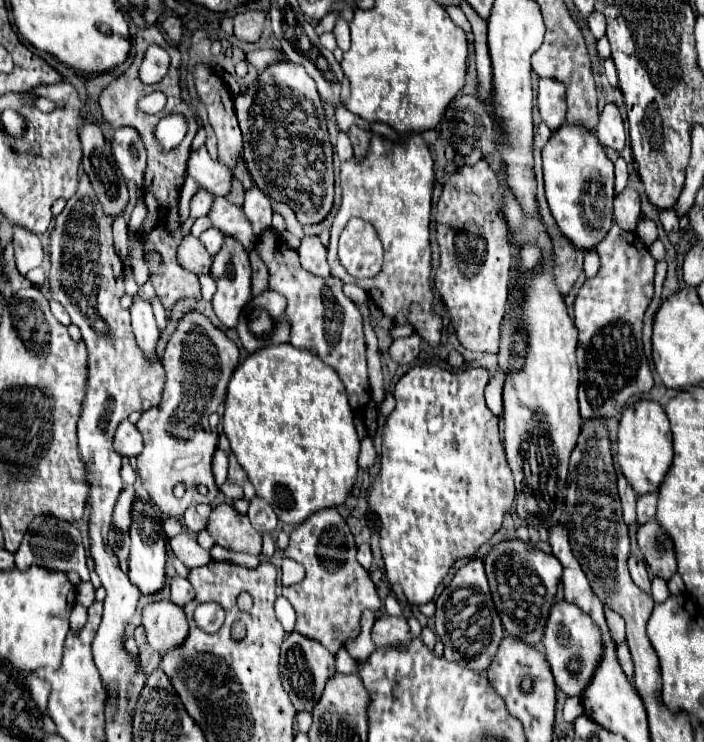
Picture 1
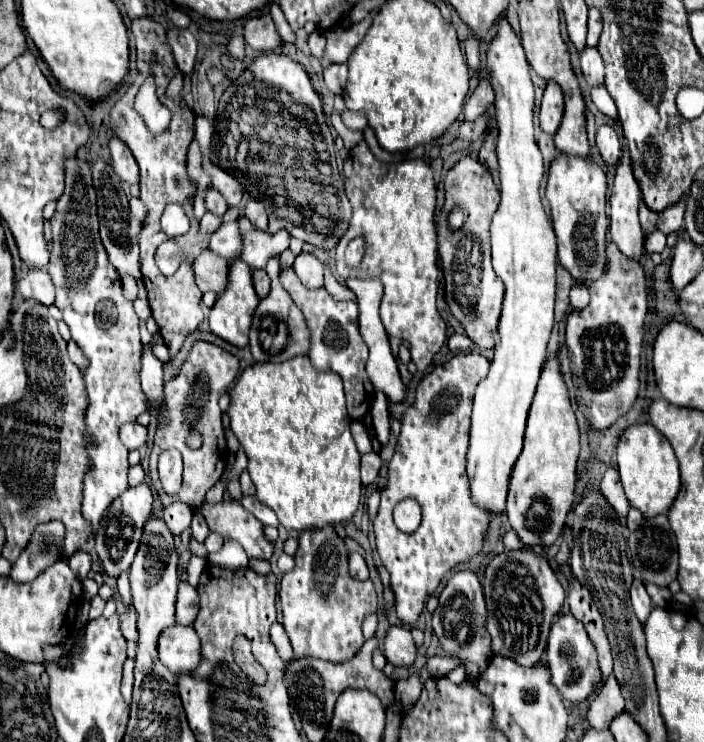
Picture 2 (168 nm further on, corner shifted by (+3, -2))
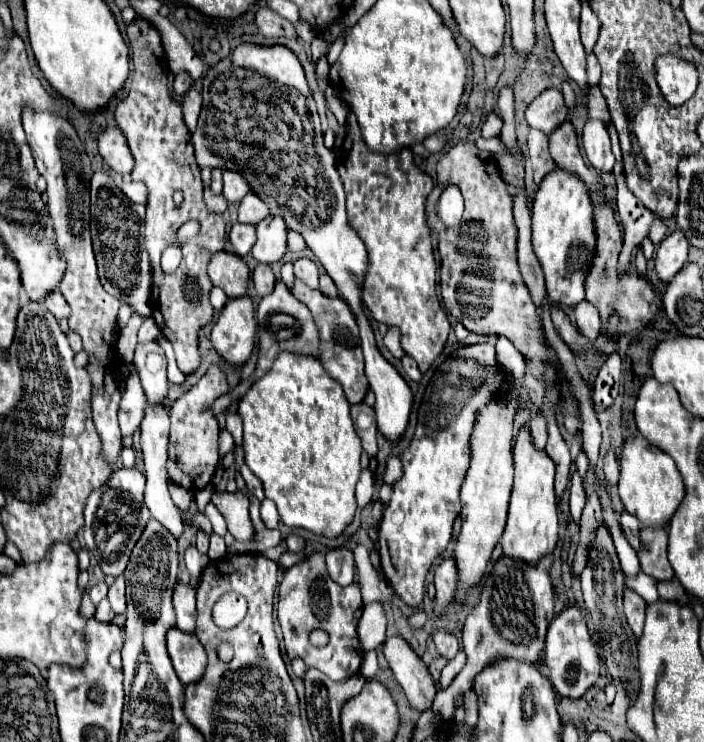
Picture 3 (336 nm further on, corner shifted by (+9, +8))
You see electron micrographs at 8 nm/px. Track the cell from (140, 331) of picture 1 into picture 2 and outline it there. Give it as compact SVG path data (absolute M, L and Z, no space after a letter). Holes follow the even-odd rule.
M144 346L142 348L142 356L140 356L140 380L142 380L142 390L148 396L150 402L150 410L158 412L162 402L164 402L164 382L162 382L162 362L154 356L152 348Z

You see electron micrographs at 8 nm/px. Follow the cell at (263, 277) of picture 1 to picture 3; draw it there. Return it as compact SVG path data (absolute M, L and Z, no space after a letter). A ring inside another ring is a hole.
M258 264L252 274L252 282L254 282L258 296L264 296L272 292L272 286L276 286L276 276L268 264Z

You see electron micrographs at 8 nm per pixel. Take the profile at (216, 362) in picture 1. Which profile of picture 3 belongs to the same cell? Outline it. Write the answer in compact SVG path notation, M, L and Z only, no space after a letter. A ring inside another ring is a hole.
M210 366L208 374L200 380L200 384L194 386L180 400L176 400L176 404L172 406L172 412L170 412L172 434L176 434L176 436L182 434L182 450L180 450L180 442L174 440L174 444L170 448L170 460L168 460L168 478L182 488L200 490L200 488L208 486L210 480L214 478L214 472L216 472L216 466L220 460L220 456L218 456L218 432L220 430L218 430L218 422L212 414L212 402L226 392L228 392L226 374L220 368Z

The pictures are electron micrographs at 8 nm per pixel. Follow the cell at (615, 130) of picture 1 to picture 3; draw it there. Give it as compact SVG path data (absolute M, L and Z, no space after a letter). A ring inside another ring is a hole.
M588 120L584 130L582 130L582 146L586 152L588 162L600 170L600 172L612 172L612 166L616 162L612 148L610 148L610 138L608 130L602 120Z

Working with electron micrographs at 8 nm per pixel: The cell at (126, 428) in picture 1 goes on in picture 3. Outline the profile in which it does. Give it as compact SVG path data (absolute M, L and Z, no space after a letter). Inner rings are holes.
M130 374L128 380L124 382L120 410L118 410L122 436L132 436L140 428L144 410L146 410L146 396L144 396L140 378L138 374Z

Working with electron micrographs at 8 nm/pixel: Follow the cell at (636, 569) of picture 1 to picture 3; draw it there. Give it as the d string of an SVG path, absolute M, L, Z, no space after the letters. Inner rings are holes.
M624 590L624 614L636 638L640 638L644 628L644 610L646 610L646 602L636 592Z

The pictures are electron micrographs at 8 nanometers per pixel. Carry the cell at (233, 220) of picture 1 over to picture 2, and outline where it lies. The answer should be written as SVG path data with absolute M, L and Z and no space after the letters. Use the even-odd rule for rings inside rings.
M244 216L238 220L240 234L242 234L242 252L240 258L250 266L250 268L264 268L266 260L274 254L282 254L288 248L290 234L286 230L280 230L276 234L256 230Z

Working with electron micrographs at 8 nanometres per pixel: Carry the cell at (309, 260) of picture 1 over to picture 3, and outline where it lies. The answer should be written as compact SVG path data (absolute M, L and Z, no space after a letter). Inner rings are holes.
M298 258L294 262L294 274L302 280L308 288L318 288L318 266L310 258Z

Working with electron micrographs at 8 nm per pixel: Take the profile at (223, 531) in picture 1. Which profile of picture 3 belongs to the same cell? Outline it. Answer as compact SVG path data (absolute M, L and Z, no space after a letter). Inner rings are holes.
M240 490L236 492L214 492L212 502L224 516L228 524L228 532L238 540L238 542L250 542L254 538L254 528L248 516L248 496Z

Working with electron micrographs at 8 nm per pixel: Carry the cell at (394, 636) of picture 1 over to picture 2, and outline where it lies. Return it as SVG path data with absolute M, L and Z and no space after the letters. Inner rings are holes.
M390 626L384 640L384 654L386 660L394 666L412 666L416 656L416 646L410 636L410 630L404 626Z

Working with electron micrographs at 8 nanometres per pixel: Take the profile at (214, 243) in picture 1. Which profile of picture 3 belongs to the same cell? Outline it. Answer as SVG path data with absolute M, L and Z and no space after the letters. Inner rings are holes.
M236 222L230 230L228 242L232 246L232 252L236 252L238 256L246 256L252 250L252 246L256 244L256 226Z

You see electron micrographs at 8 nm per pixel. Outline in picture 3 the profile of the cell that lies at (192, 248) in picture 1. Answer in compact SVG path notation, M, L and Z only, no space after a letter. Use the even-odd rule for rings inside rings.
M218 252L208 262L208 274L214 286L222 288L228 298L248 296L248 278L250 270L246 262L232 252Z

